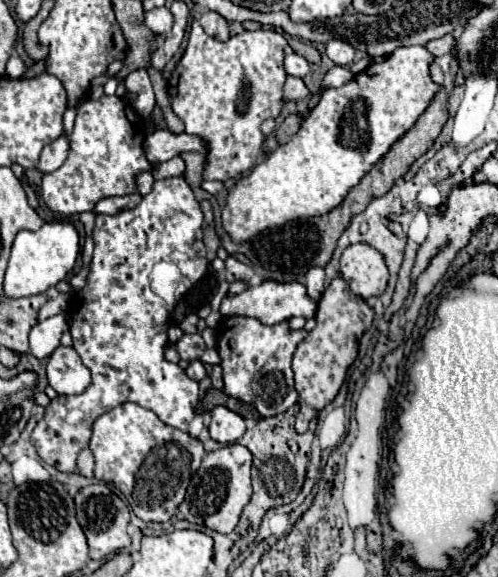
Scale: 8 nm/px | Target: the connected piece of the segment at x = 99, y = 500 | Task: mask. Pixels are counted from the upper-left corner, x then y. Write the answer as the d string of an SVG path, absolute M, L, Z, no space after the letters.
M95 483L95 485L83 487L75 497L75 507L77 507L79 525L83 527L83 533L89 543L89 557L91 559L105 559L111 553L117 553L119 549L125 549L131 545L131 539L127 535L129 507L107 485Z

